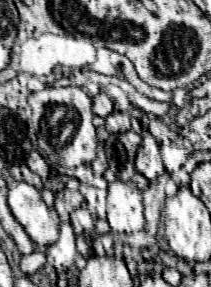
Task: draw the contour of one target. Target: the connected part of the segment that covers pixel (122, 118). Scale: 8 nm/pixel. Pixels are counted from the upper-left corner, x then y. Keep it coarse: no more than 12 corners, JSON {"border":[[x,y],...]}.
{"border":[[112,112],[106,118],[110,134],[122,134],[131,129],[128,113]]}

